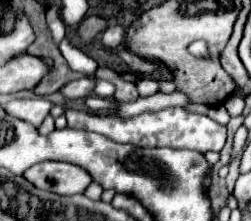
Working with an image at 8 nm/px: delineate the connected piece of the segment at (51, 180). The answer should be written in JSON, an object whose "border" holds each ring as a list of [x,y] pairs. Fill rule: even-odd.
{"border":[[[40,162],[28,168],[24,172],[24,178],[40,190],[48,190],[62,196],[82,194],[92,182],[92,176],[84,168],[68,162]]]}

